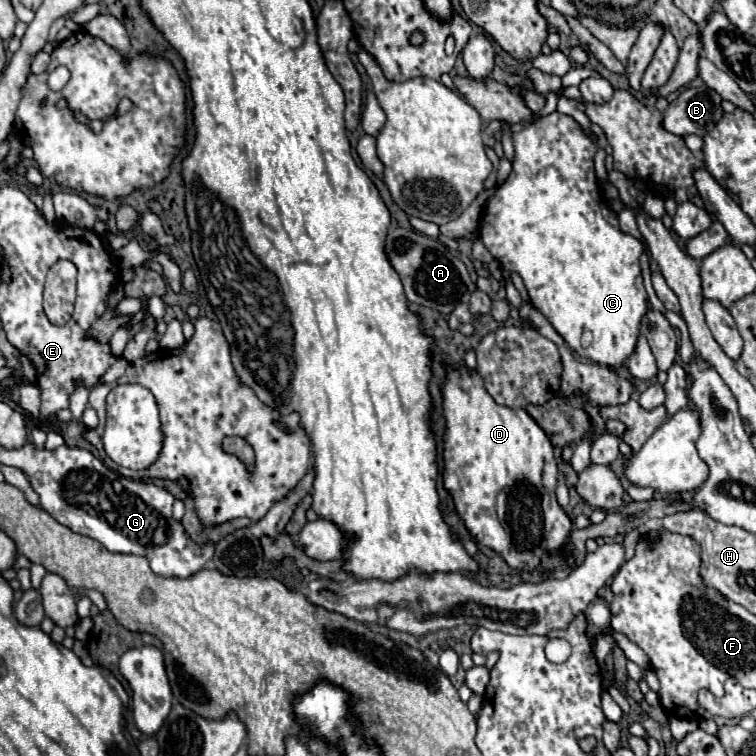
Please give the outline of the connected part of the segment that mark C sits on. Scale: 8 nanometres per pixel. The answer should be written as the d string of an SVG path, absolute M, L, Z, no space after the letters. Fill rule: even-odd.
M560 113L540 117L540 121L514 133L512 139L512 173L488 201L488 219L480 223L480 239L502 269L520 273L532 305L552 323L570 351L598 365L618 369L636 351L640 321L648 309L638 265L644 247L638 239L622 233L616 213L604 201L598 201L600 189L594 173L596 145L572 117ZM584 333L592 335L588 345L582 341Z

